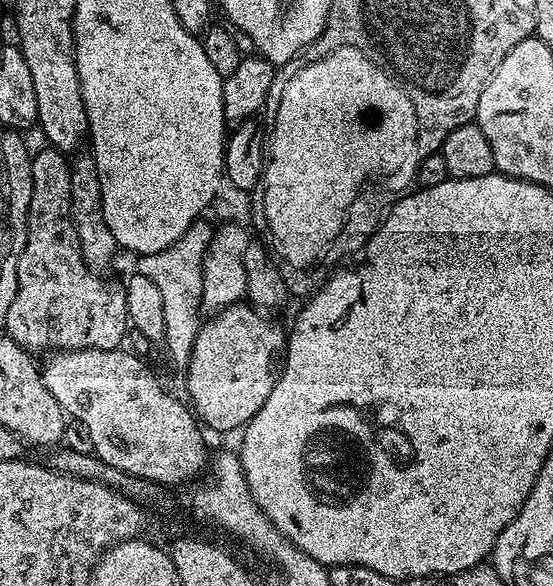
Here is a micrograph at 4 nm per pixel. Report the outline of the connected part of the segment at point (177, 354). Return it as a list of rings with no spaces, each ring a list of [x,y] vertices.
[[[204,219],[194,222],[174,245],[159,254],[141,256],[136,265],[137,272],[154,282],[161,294],[165,329],[163,344],[178,371],[184,371],[190,363],[191,349],[200,326],[197,313],[202,309],[203,257],[214,236],[213,226],[206,222]]]

